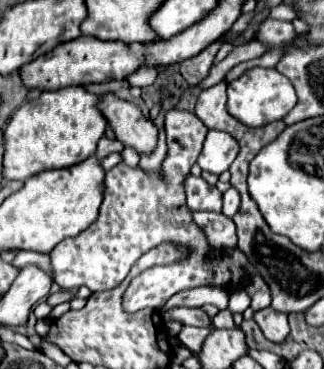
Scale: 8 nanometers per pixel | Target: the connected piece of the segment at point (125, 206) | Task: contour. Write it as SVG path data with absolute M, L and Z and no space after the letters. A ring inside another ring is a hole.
M173 108L165 116L165 128L169 128L169 152L163 162L165 178L157 174L149 174L141 168L129 168L127 164L117 164L109 172L105 172L103 180L103 202L99 210L99 218L83 230L77 238L67 238L57 244L51 252L51 264L55 270L55 282L61 288L75 290L79 286L91 288L91 292L111 290L119 286L129 274L133 262L163 242L181 244L187 248L187 254L173 264L157 265L135 278L127 290L127 310L137 312L143 308L161 310L167 300L187 288L211 284L221 288L237 288L247 274L247 258L239 250L221 252L207 244L201 228L193 224L191 210L185 204L183 180L195 164L201 144L207 134L207 126L191 112ZM205 254L213 254L213 262L205 262Z

